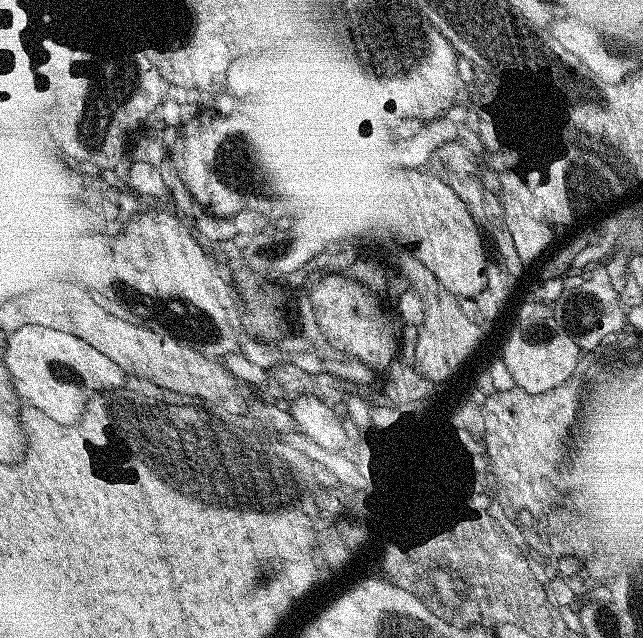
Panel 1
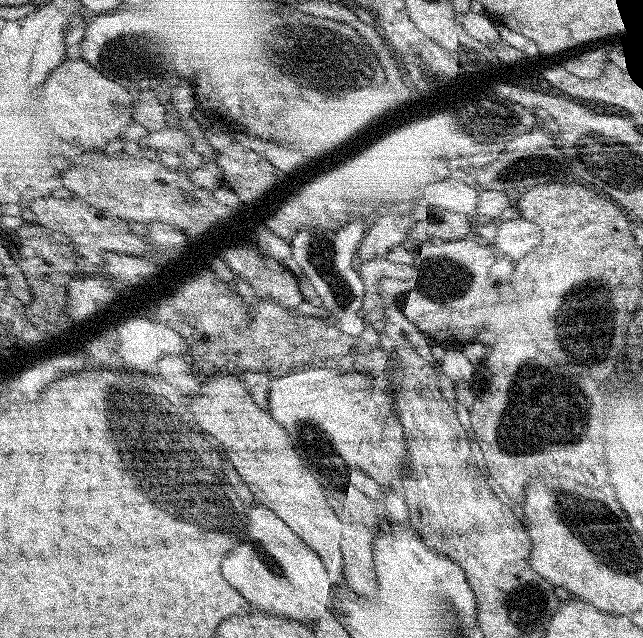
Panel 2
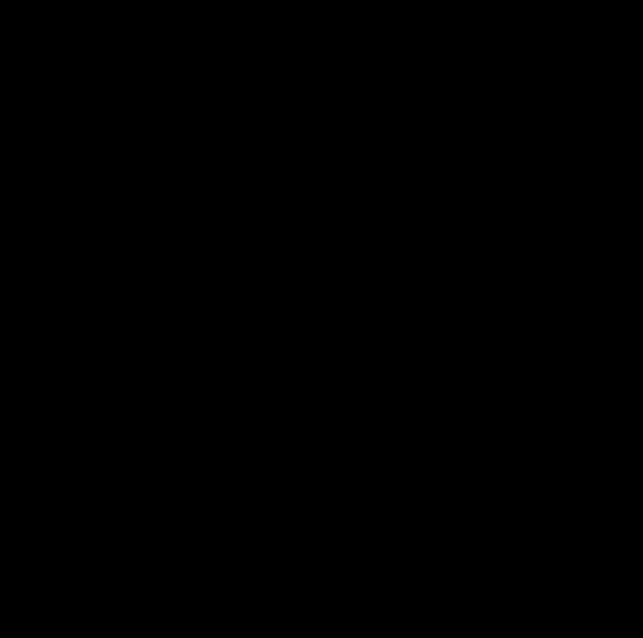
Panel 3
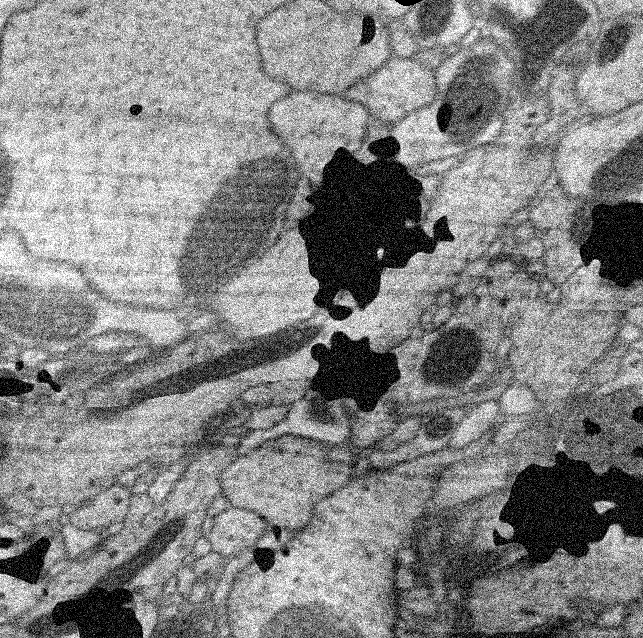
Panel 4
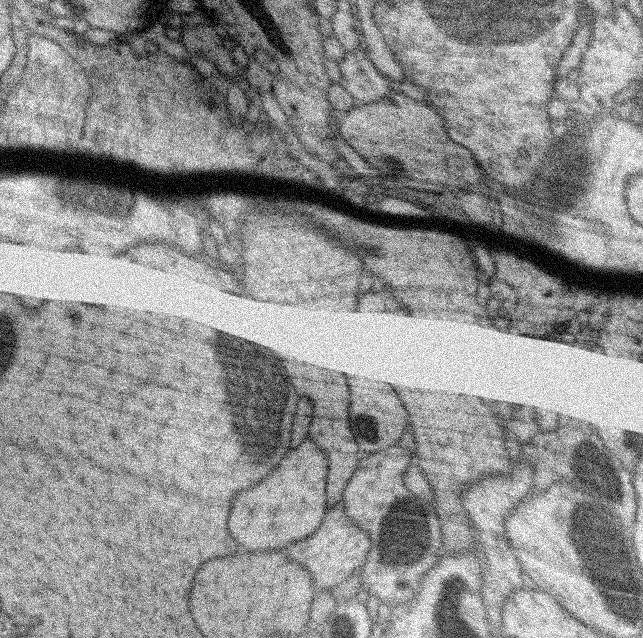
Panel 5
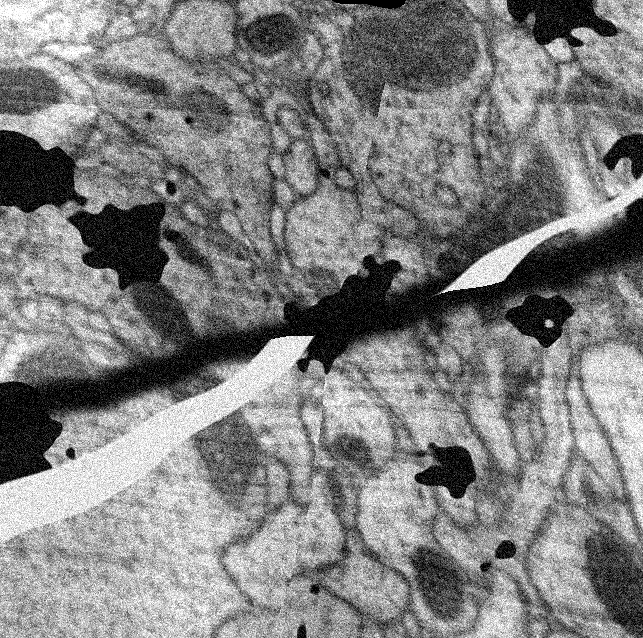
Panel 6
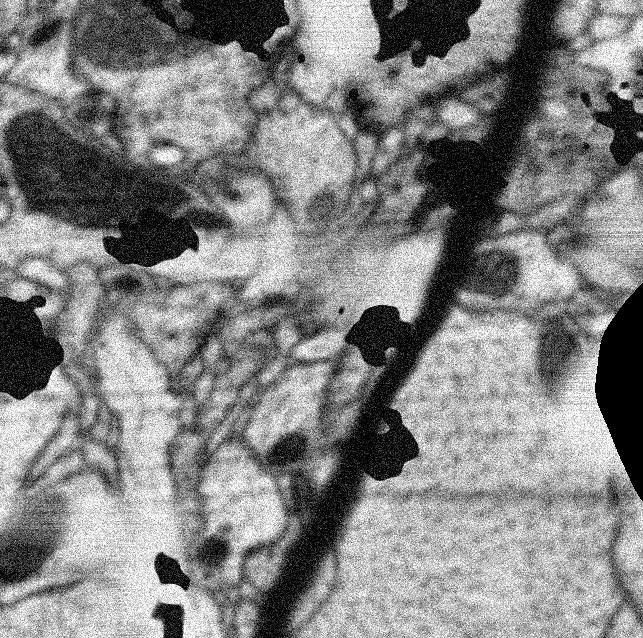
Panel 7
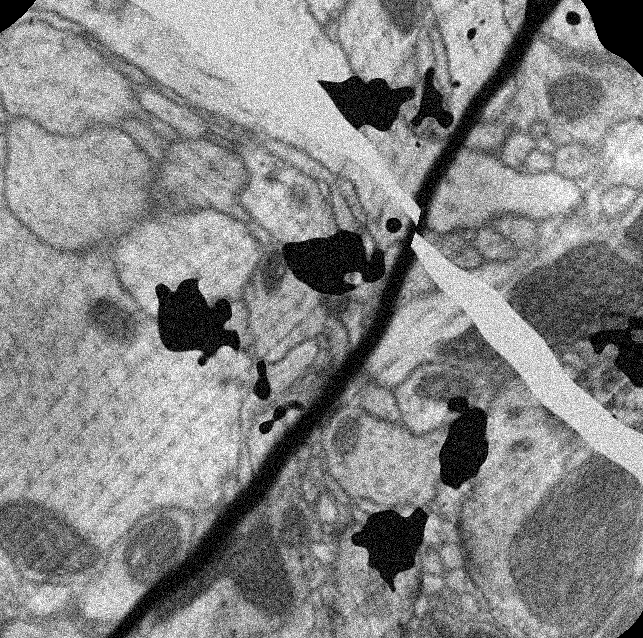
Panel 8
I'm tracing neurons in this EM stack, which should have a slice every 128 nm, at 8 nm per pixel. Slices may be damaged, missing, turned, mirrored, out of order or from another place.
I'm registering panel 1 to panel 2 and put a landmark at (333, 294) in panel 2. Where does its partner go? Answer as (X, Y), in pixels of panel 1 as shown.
(310, 243)

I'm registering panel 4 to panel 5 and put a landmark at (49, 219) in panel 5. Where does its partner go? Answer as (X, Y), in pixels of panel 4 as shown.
(1, 291)

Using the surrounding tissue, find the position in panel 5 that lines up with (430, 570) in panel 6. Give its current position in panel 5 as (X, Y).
(400, 509)

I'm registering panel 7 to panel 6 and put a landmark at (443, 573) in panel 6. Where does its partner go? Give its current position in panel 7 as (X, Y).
(206, 555)

